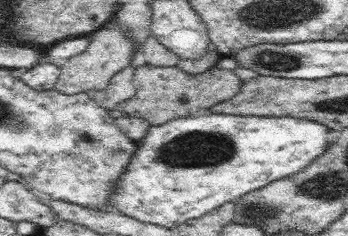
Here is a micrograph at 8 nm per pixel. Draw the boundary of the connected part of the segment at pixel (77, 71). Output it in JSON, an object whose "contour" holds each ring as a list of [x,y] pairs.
{"contour":[[[114,24],[92,32],[89,40],[90,42],[83,53],[68,59],[64,65],[60,65],[60,76],[54,85],[56,92],[62,95],[76,95],[92,90],[104,90],[111,77],[130,64],[133,57],[131,44]]]}

